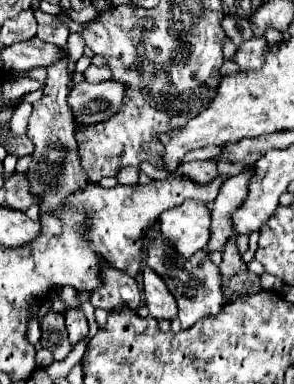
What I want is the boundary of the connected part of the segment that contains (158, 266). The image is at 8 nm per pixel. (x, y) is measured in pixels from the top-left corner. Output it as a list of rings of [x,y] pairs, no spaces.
[[[159,236],[151,244],[145,262],[165,280],[167,288],[175,296],[177,306],[179,306],[181,328],[191,328],[197,320],[201,320],[205,316],[213,316],[213,314],[217,314],[217,310],[221,310],[221,306],[223,306],[223,292],[221,292],[219,268],[207,258],[205,252],[197,252],[189,260],[177,258],[177,254],[173,254],[173,250],[169,250],[165,246],[165,240]]]

